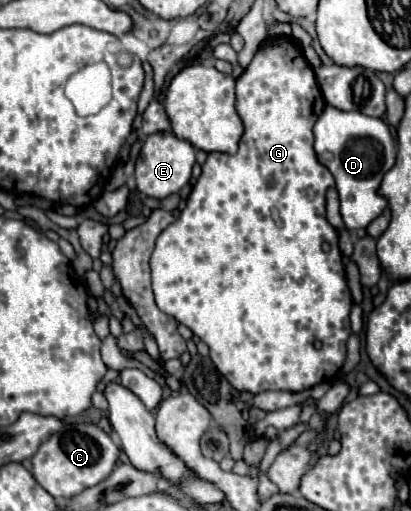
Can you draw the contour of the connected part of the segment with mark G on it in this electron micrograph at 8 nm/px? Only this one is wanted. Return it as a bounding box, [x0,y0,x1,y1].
[150,38,352,394]

